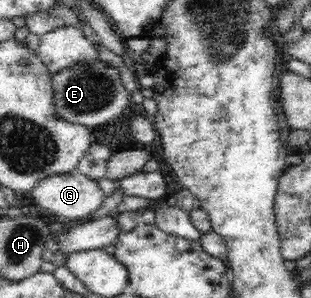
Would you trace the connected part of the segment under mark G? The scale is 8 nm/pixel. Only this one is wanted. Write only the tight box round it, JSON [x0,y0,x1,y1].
[30,171,104,224]

